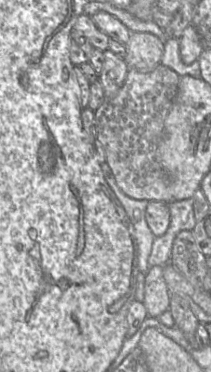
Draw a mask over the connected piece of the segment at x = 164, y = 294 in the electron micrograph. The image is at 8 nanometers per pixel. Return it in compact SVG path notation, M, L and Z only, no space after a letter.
M151 266L145 273L143 303L153 318L169 309L170 292L164 280L163 266Z

